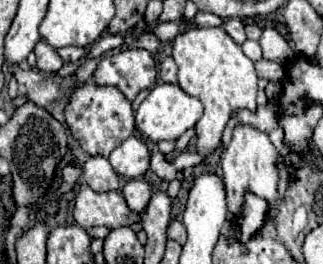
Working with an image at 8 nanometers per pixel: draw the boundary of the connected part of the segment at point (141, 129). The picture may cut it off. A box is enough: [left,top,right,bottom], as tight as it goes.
[135,82,203,142]

